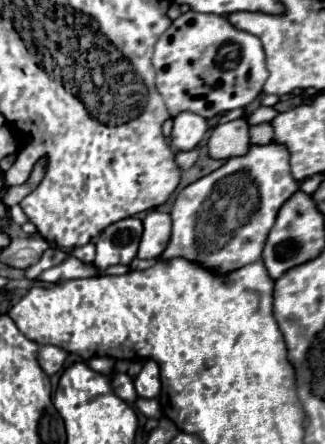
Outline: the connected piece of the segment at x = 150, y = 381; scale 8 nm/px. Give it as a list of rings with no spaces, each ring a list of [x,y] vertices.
[[[147,361],[143,371],[135,377],[135,389],[137,395],[143,399],[153,399],[161,391],[161,381],[159,381],[159,365],[155,361]]]

